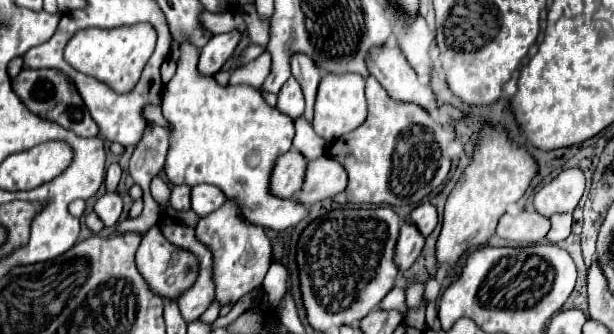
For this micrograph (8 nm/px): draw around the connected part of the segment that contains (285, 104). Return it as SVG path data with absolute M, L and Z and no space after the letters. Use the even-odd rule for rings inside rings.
M288 79L288 83L284 83L284 87L280 89L276 109L288 115L292 121L296 121L304 113L304 95L296 79Z

